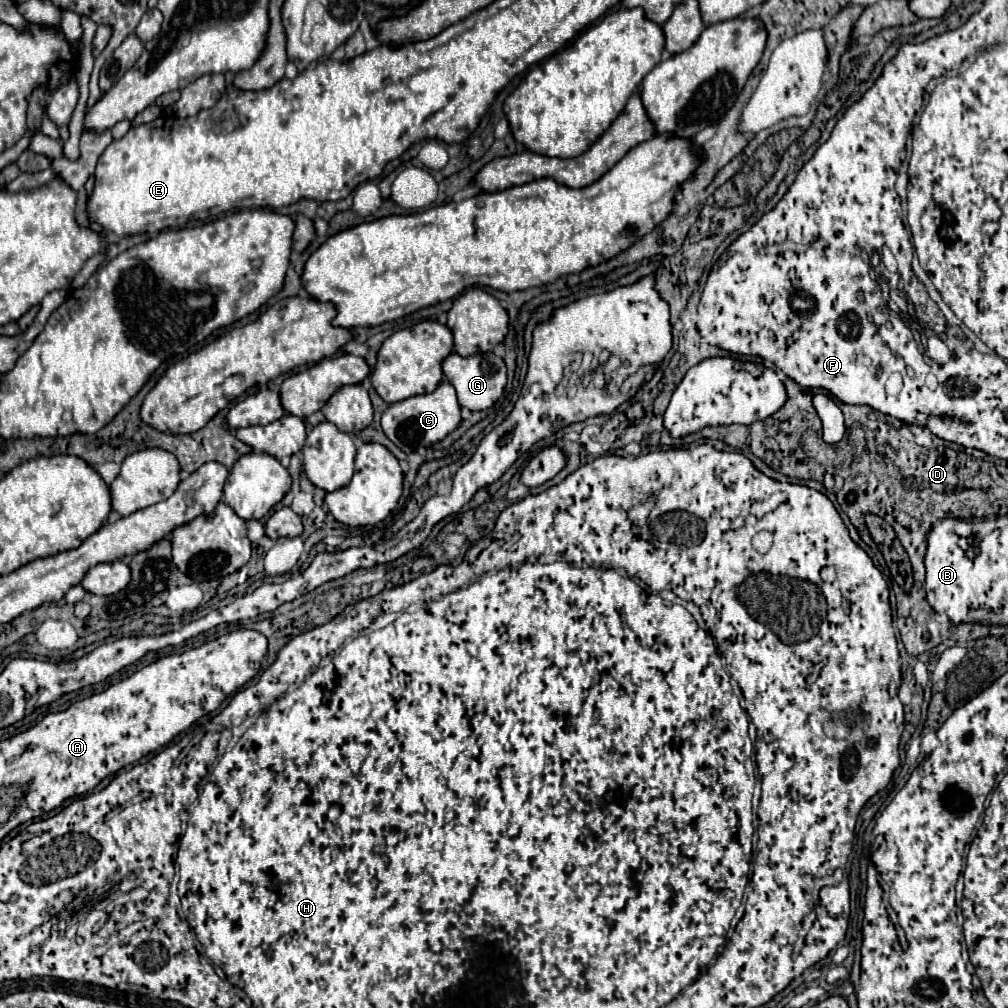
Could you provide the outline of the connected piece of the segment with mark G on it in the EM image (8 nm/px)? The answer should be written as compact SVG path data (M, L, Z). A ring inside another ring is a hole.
M451 352L445 362L443 362L443 374L445 378L455 386L459 404L467 410L487 410L491 408L503 394L507 374L505 374L505 362L495 356L493 352L489 354L477 354L477 356L459 356L457 352Z

